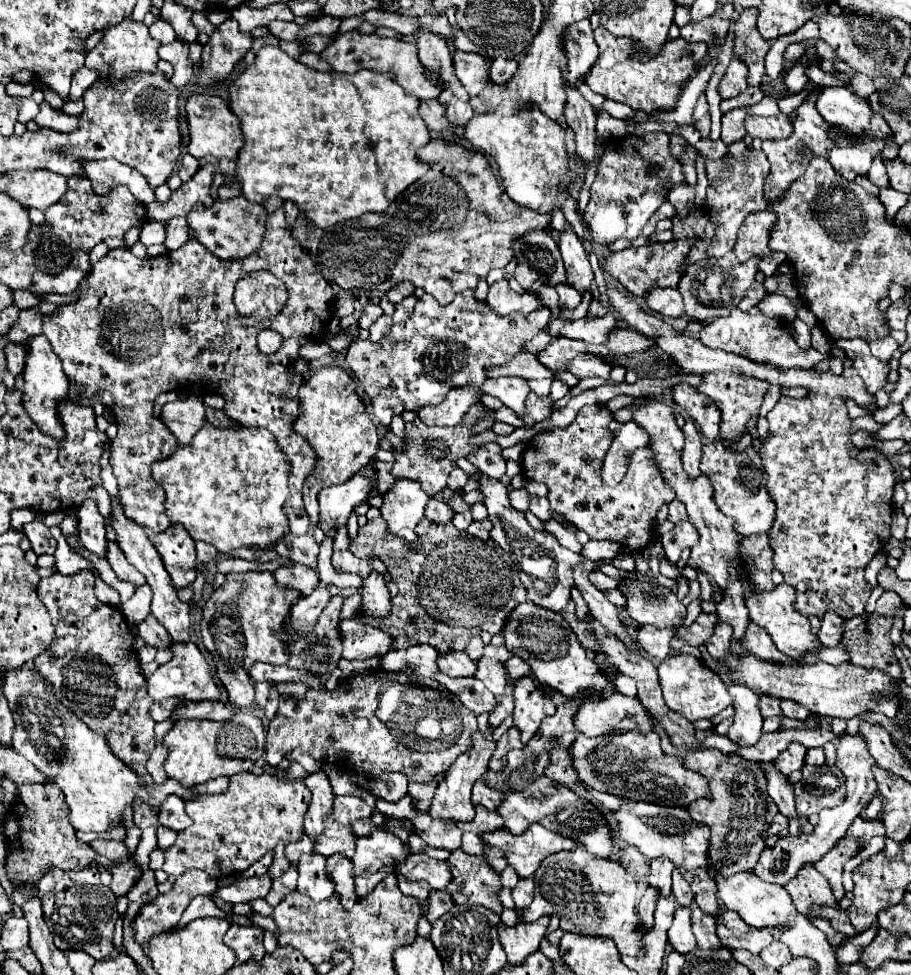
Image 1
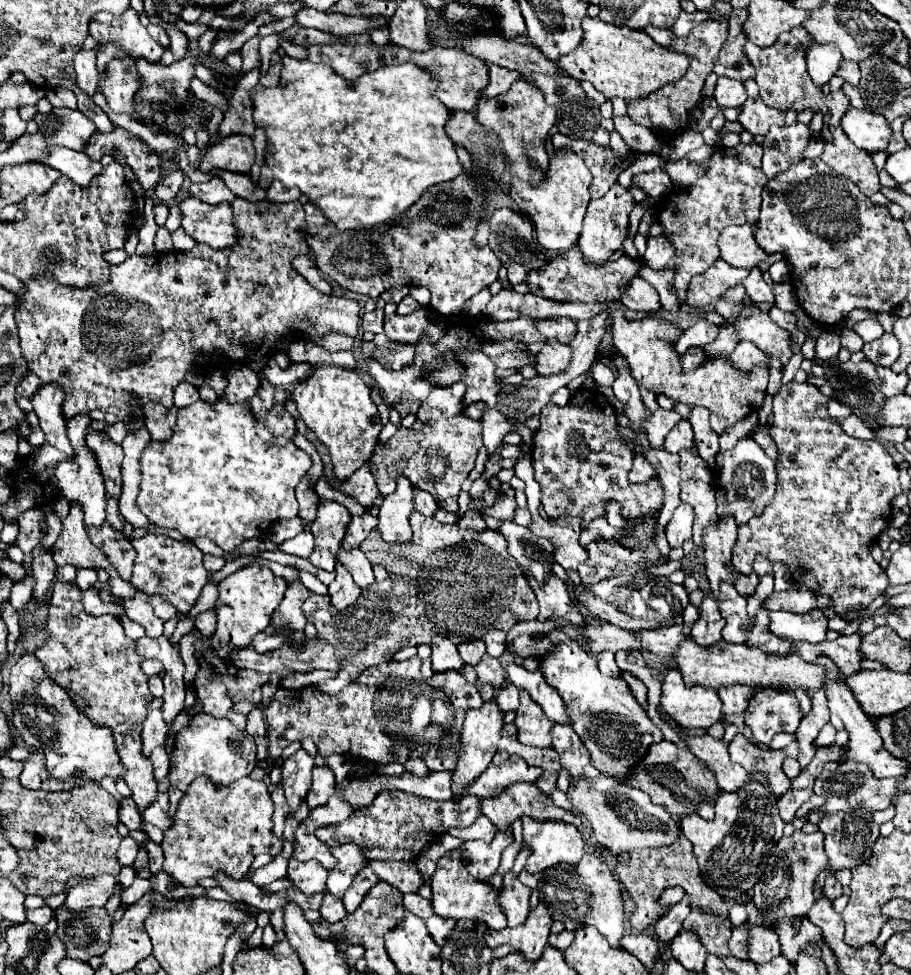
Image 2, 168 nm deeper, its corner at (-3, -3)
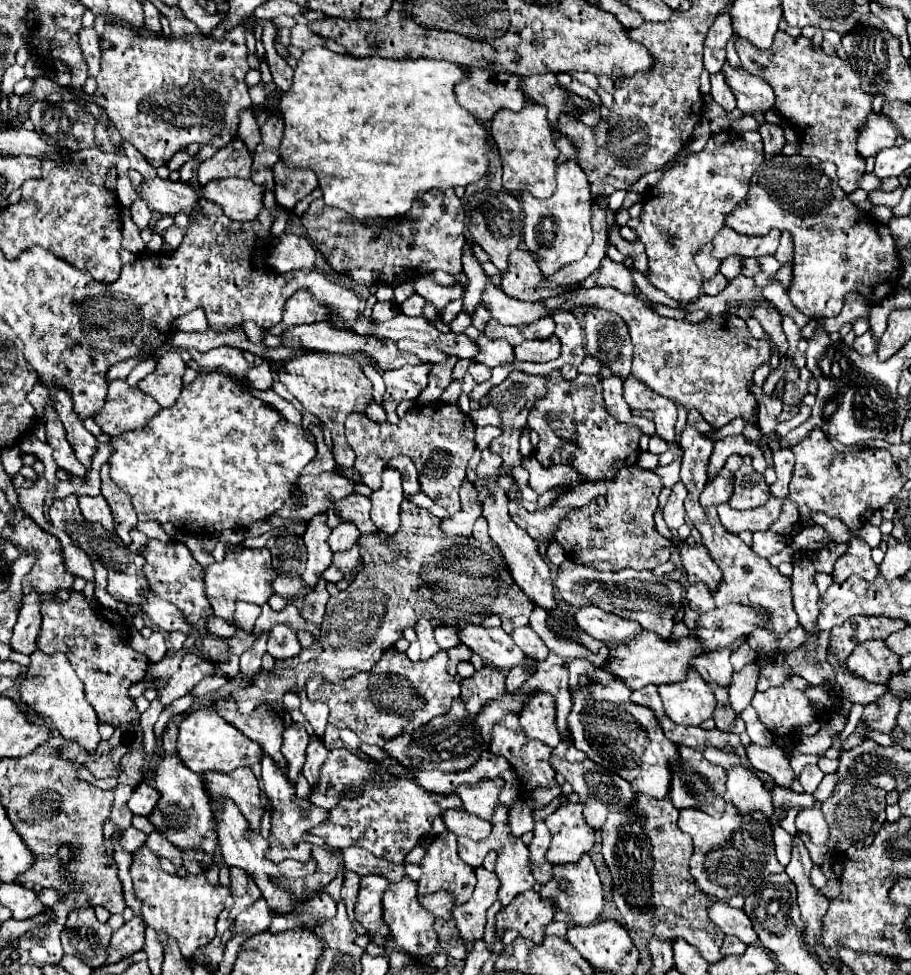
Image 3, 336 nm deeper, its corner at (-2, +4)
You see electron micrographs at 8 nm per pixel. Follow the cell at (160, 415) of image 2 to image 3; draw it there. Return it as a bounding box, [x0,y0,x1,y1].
[93,379,161,435]

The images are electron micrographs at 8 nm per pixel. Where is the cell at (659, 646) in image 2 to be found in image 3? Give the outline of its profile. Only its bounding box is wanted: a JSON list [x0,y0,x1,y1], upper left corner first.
[575,607,643,643]

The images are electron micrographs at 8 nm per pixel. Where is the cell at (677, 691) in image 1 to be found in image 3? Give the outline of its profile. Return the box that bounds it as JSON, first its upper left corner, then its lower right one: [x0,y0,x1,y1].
[657,669,715,725]

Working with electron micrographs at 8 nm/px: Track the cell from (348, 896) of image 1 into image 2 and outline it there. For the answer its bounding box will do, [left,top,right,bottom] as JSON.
[320,894,348,922]

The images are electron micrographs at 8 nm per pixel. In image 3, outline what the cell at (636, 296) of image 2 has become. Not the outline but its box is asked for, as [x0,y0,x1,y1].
[595,255,635,293]

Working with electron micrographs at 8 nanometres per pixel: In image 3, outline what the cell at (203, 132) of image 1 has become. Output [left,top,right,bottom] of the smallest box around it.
[197,139,251,185]

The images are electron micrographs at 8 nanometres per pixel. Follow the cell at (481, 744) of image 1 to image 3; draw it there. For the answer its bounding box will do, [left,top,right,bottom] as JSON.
[461,665,505,715]

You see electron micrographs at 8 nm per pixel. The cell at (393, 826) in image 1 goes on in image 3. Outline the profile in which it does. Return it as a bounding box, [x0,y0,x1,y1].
[309,779,461,863]

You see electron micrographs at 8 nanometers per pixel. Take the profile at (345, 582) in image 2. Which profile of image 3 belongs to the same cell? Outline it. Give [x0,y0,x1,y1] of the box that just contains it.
[301,579,329,625]

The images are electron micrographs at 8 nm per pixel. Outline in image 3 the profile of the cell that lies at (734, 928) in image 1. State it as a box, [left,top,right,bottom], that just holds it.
[721,935,747,955]

